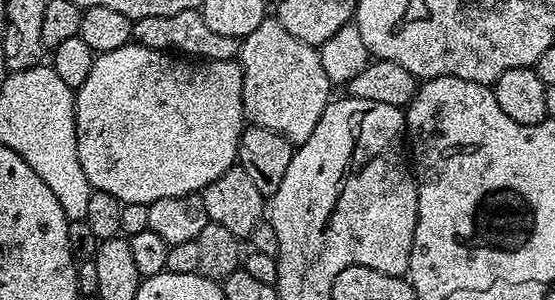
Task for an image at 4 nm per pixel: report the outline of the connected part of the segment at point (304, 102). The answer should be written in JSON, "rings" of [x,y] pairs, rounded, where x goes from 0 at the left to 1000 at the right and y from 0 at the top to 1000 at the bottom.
{"rings":[[[479,63],[431,150],[438,237],[438,370],[449,417],[481,423],[510,450],[530,487],[560,463],[568,410],[596,333],[596,273],[578,220],[577,173],[517,103],[497,63]]]}

